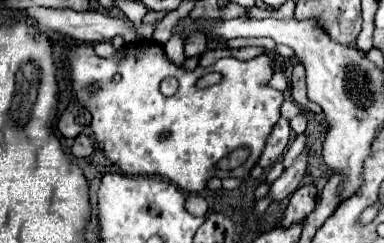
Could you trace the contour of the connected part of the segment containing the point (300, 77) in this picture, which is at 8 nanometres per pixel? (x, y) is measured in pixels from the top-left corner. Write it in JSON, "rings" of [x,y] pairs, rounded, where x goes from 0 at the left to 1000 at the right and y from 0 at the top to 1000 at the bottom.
{"rings":[[[771,267],[766,276],[766,383],[760,383],[760,399],[766,399],[766,416],[781,432],[781,440],[792,440],[797,457],[813,457],[813,465],[833,465],[839,449],[823,432],[823,424],[813,424],[807,407],[802,407],[802,391],[797,391],[797,292],[792,292],[792,267]]]}

